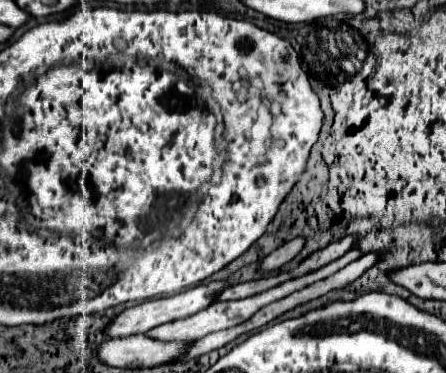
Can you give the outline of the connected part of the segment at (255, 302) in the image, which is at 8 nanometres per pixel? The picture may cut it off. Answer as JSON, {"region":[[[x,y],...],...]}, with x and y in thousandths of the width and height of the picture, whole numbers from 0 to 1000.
{"region":[[[791,668],[791,673],[778,678],[774,689],[747,700],[742,710],[720,716],[715,727],[702,727],[702,732],[693,732],[693,737],[666,743],[666,748],[657,748],[657,753],[639,753],[639,759],[630,759],[630,764],[621,764],[621,769],[612,769],[612,775],[603,775],[603,780],[590,780],[590,786],[567,791],[567,796],[554,796],[554,802],[531,802],[531,807],[482,807],[482,812],[473,812],[464,828],[455,828],[455,834],[446,834],[446,839],[437,839],[437,845],[428,845],[428,850],[419,850],[419,855],[397,855],[397,861],[379,861],[379,866],[352,871],[352,877],[339,882],[330,898],[343,903],[343,909],[361,909],[361,914],[397,914],[397,909],[406,909],[406,914],[437,914],[437,909],[451,909],[451,903],[460,903],[460,898],[469,898],[469,893],[482,893],[482,887],[500,887],[500,882],[527,877],[527,871],[554,861],[558,850],[567,850],[581,828],[599,823],[603,812],[626,807],[626,802],[635,802],[635,796],[643,796],[643,791],[652,791],[652,786],[661,786],[661,780],[670,780],[670,775],[679,775],[679,769],[688,769],[688,764],[697,764],[697,759],[706,759],[706,753],[733,748],[738,737],[756,732],[760,721],[769,721],[769,716],[783,710],[787,700],[805,694],[809,684],[818,684],[818,678],[805,673],[805,668]]]}

